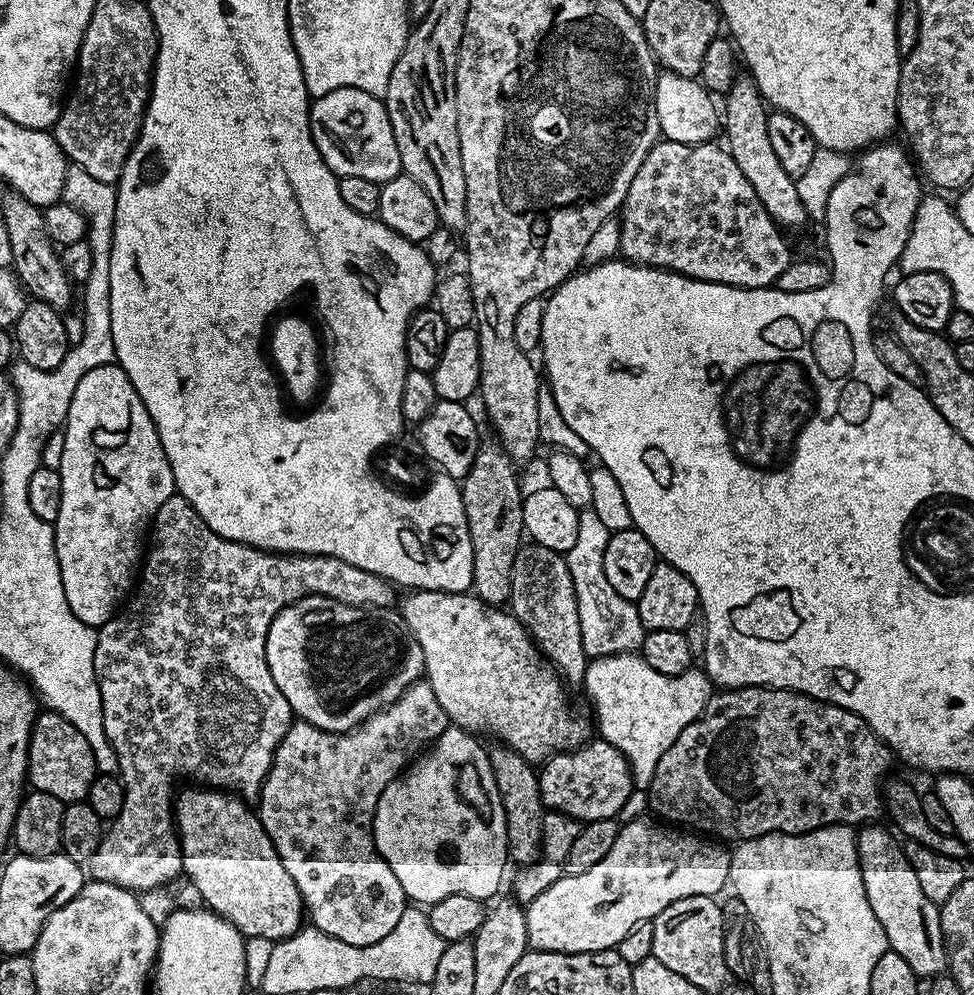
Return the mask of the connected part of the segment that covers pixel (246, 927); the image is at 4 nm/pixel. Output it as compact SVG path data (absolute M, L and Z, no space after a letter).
M188 786L174 800L174 823L180 837L180 857L187 881L198 886L204 904L217 916L230 922L246 938L275 942L299 932L306 920L304 899L294 886L294 878L286 874L286 866L278 858L259 815L252 812L241 797L223 790L205 790Z

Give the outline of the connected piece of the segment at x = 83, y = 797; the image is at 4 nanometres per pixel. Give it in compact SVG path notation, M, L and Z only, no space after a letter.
M41 711L32 724L32 737L28 747L27 783L35 791L54 794L54 798L69 805L87 801L88 791L97 775L90 742L86 742L80 731L70 722L66 722L66 718L62 718L56 712Z

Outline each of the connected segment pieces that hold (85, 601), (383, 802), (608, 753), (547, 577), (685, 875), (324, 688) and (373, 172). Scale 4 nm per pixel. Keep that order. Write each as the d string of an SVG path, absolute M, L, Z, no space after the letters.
M117 363L103 364L82 374L82 382L78 382L74 398L70 398L63 435L64 449L60 452L58 463L62 478L62 510L58 510L54 525L56 565L62 574L62 590L66 590L70 610L74 610L82 622L99 629L101 624L117 615L118 609L129 599L138 580L150 521L158 514L162 502L176 492L176 483L166 450L162 450L158 430L146 406L142 406L138 390L134 390L130 378Z
M455 726L445 728L431 747L407 769L406 774L397 776L394 782L390 782L390 786L386 786L386 790L382 790L382 798L378 798L376 813L372 815L372 837L376 843L376 849L386 862L386 866L394 870L394 878L398 878L398 886L402 886L405 897L417 905L431 906L442 902L442 898L450 898L450 894L466 894L470 898L478 898L485 902L491 901L497 895L495 892L499 890L500 883L504 880L504 867L509 867L506 818L502 810L498 786L494 782L494 774L488 761L485 745L480 745L476 740L479 739L465 729Z
M601 738L589 739L581 748L548 757L538 775L545 809L561 812L581 822L617 819L622 806L626 806L626 798L630 798L634 790L628 760L614 745Z
M531 542L521 547L520 553L514 558L510 611L522 622L544 659L551 663L557 673L569 685L583 685L590 658L582 646L574 578L570 578L570 566L561 553Z
M637 818L631 820L629 824L623 825L618 838L614 841L614 846L611 848L610 854L606 854L606 858L602 858L602 862L598 862L598 866L593 866L591 870L586 870L586 874L564 875L561 880L554 882L554 886L550 886L550 890L538 894L538 898L534 898L534 902L527 905L526 911L528 917L526 918L526 930L528 931L529 949L538 952L597 952L598 950L615 948L622 938L626 938L626 934L630 934L630 930L634 930L634 926L638 926L638 922L655 920L658 914L662 914L662 910L666 910L666 906L670 906L682 898L690 898L691 896L719 897L719 892L723 888L726 888L726 885L729 883L728 875L730 874L730 866L732 865L732 852L729 849L724 849L727 847L723 843L713 842L703 835L693 834L691 831L681 830L676 826L669 826L667 823L661 822L656 818L651 818L652 820L648 819Z
M307 596L278 613L266 634L266 662L293 713L327 732L357 728L363 720L402 698L404 691L424 676L422 646L418 646L418 638L414 638L399 611L346 606L325 596Z
M357 88L330 90L330 94L311 101L308 113L314 146L318 146L326 166L337 177L370 178L370 182L382 185L390 178L401 175L394 130L381 97L371 96L366 94L366 90Z

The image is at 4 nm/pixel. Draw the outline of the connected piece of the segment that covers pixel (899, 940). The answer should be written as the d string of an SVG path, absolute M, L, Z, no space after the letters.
M880 826L861 827L856 838L858 862L870 910L874 910L874 918L878 918L878 922L882 922L882 930L886 930L889 949L906 958L906 963L917 978L935 978L948 967L948 951L942 938L939 907L926 898L901 841L887 827L876 827Z

